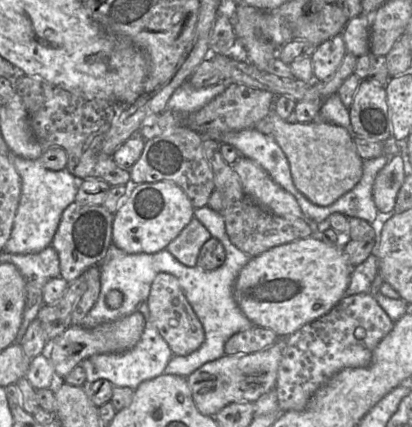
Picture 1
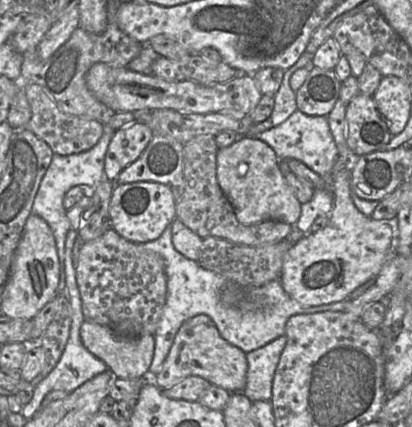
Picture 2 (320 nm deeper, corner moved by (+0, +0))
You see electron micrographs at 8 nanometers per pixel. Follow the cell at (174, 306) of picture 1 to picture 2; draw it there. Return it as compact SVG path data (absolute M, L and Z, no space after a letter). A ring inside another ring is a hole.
M204 314L183 322L159 372L156 375L149 371L145 373L147 382L154 382L162 390L188 376L200 376L230 393L242 393L246 385L246 354L223 339L212 319Z

